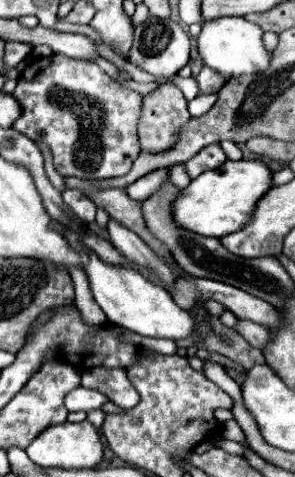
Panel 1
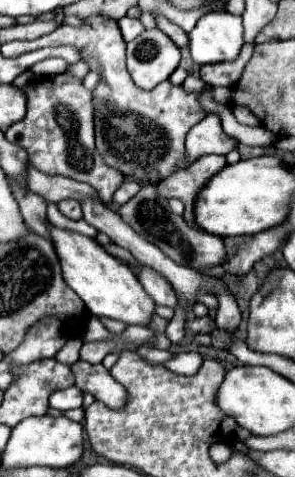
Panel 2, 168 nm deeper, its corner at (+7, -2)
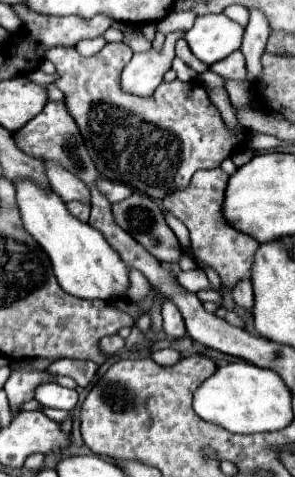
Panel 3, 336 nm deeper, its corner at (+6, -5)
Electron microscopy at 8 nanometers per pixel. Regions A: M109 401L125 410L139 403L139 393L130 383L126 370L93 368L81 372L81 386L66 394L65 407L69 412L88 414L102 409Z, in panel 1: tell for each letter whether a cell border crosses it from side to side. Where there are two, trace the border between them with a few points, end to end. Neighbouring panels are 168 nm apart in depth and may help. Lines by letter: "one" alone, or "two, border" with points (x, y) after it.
A: two, border (80, 386), (99, 390), (109, 400)

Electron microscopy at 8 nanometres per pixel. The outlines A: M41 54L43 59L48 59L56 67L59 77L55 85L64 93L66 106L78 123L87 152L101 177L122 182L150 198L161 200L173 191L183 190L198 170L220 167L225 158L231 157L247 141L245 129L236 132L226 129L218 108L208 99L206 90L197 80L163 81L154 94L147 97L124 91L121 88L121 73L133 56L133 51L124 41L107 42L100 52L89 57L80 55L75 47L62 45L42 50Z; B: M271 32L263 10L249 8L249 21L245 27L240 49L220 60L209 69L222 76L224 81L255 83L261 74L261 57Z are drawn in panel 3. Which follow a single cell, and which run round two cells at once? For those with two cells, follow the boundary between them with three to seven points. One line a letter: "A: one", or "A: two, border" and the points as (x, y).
A: one
B: two, border (240, 49), (245, 59), (247, 80)

